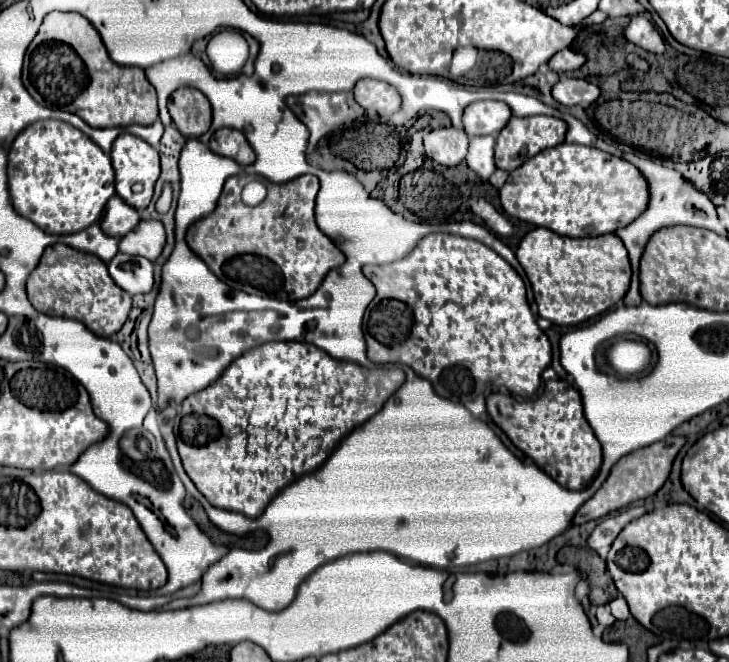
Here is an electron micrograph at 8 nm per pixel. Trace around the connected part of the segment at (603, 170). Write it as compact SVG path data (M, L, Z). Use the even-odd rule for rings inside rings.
M560 143L558 147L540 151L532 159L528 159L524 165L514 169L506 181L506 185L500 189L500 203L502 209L520 221L528 221L538 227L546 227L558 235L564 237L598 237L604 233L614 233L622 223L628 223L632 219L638 219L650 201L650 189L646 177L626 159L608 155L606 151L600 151L596 147L586 145L570 145ZM628 209L634 209L628 215L624 215Z

